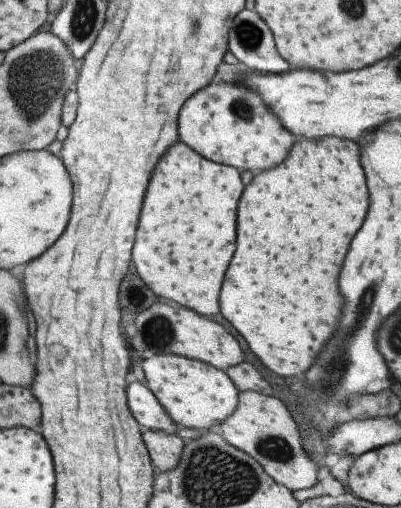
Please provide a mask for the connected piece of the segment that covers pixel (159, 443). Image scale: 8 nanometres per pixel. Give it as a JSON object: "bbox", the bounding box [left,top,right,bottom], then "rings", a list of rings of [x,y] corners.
{"bbox":[143,431,184,471],"rings":[[[143,431],[143,443],[149,459],[159,471],[171,471],[182,454],[184,440],[177,434],[161,433],[161,431]]]}

